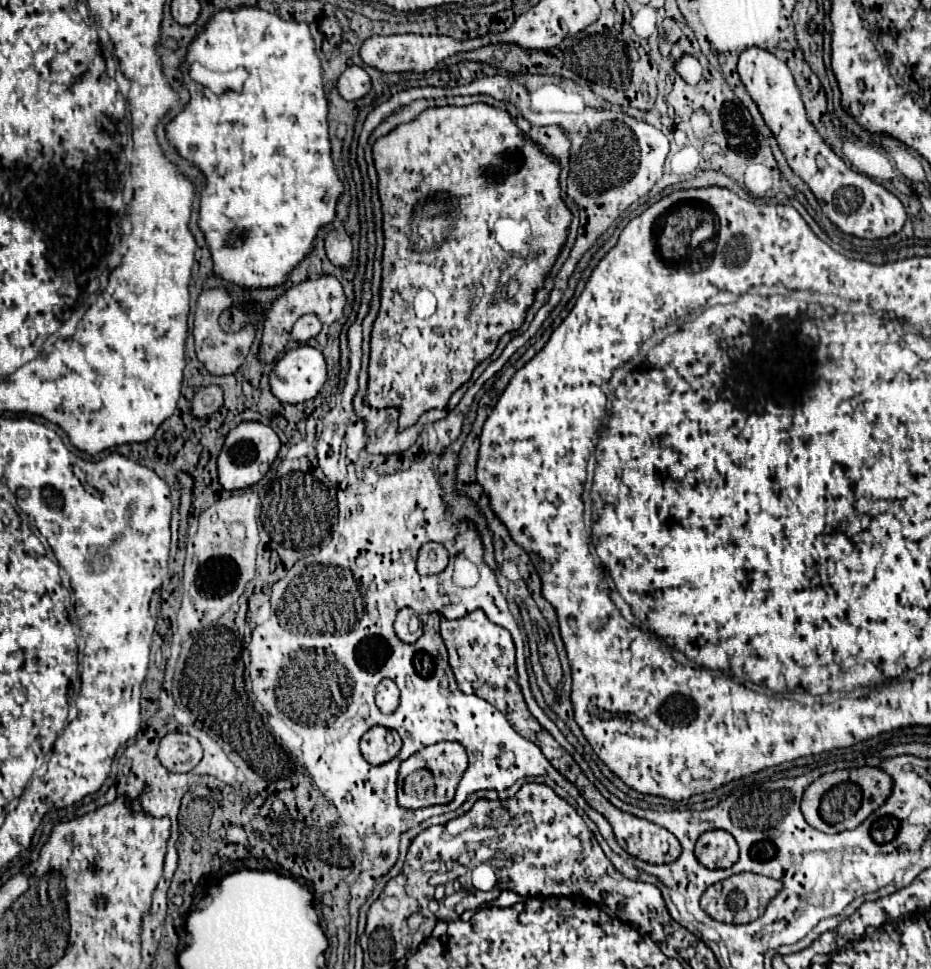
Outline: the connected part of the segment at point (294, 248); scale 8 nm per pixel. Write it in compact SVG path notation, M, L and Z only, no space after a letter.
M238 8L236 12L232 10L222 10L218 14L212 16L212 20L208 22L206 30L192 42L190 50L188 50L188 56L186 56L184 62L186 64L192 64L192 62L198 62L200 64L208 64L211 69L229 69L229 67L244 66L250 76L244 84L244 90L240 94L234 92L228 92L220 97L210 94L205 94L201 91L198 94L198 90L190 90L192 94L192 100L190 104L166 126L166 132L168 132L168 138L172 140L172 144L178 148L180 156L192 160L194 164L200 166L200 170L206 174L206 192L202 192L202 200L200 200L200 228L206 236L206 242L208 242L208 248L210 248L210 254L212 254L212 260L214 260L214 274L234 282L234 284L240 284L240 286L246 286L246 288L266 288L266 286L276 286L276 284L282 284L288 276L288 272L312 250L312 242L316 238L316 232L330 224L334 220L334 206L336 206L336 200L338 196L342 194L342 182L338 180L336 176L336 170L334 170L334 164L332 164L332 158L330 158L330 140L328 140L328 120L326 120L326 112L328 112L328 102L324 98L324 88L322 88L322 72L320 72L320 60L316 56L316 50L314 50L314 40L310 36L310 30L306 24L296 24L296 22L284 22L280 20L278 16L266 12L266 10L260 10L260 8Z

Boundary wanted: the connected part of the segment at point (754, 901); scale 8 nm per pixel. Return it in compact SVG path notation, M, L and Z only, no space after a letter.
M742 872L742 874L734 874L722 882L712 884L702 894L700 906L712 920L726 922L726 924L746 924L764 914L768 902L780 892L780 888L782 888L782 884L774 878L752 874L752 872Z

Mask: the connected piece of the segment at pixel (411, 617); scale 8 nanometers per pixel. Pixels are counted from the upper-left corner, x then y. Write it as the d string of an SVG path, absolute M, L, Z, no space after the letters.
M402 608L396 616L396 622L394 622L394 630L396 630L396 636L406 642L406 644L412 644L416 642L420 636L422 636L422 624L420 624L420 616L412 610L412 608Z

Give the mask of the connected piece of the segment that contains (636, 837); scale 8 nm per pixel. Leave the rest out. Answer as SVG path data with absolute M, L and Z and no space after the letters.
M586 778L586 788L582 790L582 794L586 796L584 800L612 824L612 830L614 830L614 834L616 834L618 844L620 844L628 854L632 854L632 856L636 856L636 858L640 858L640 860L644 860L644 862L650 862L650 864L670 864L670 862L674 862L674 860L680 856L680 842L676 840L676 836L674 836L672 832L668 832L668 830L656 826L654 822L648 822L648 820L644 820L644 818L638 818L638 816L632 816L632 814L626 814L626 812L614 808L614 806L594 788L594 784L588 782L588 778Z

